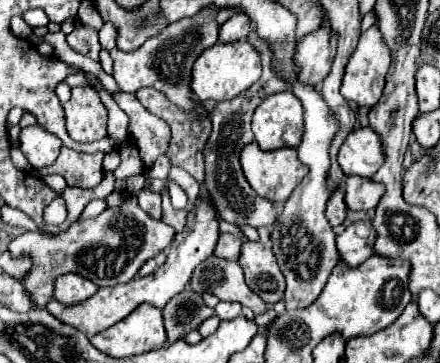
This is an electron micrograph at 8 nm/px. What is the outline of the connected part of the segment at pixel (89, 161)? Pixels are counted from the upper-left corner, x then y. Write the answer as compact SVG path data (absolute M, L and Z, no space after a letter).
M62 147L60 157L54 161L54 165L40 169L40 175L50 175L50 173L58 173L66 179L68 186L77 186L83 189L95 187L102 181L103 171L102 153L94 153L94 155L84 155L84 153L76 153L72 149Z

